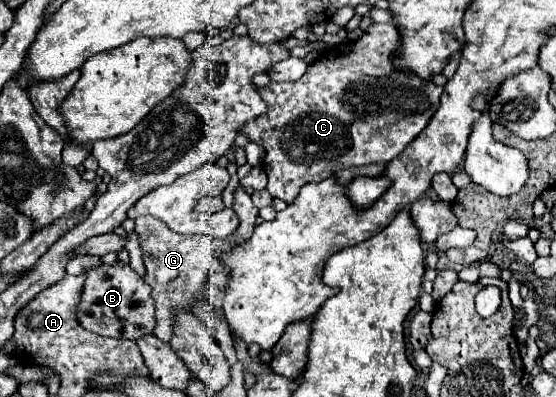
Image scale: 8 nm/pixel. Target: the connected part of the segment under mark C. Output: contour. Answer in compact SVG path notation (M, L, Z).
M375 23L363 33L363 37L341 43L339 49L323 53L307 67L305 75L299 81L269 83L263 87L261 97L265 97L269 113L265 113L265 117L257 117L257 121L247 121L239 129L267 151L263 159L263 169L269 175L267 191L287 203L299 195L299 189L303 185L323 181L343 167L371 165L381 161L387 163L395 159L405 149L405 145L423 131L439 105L443 87L393 65L397 53L403 49L397 25Z

